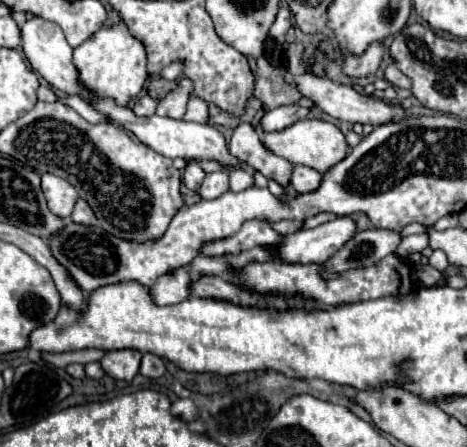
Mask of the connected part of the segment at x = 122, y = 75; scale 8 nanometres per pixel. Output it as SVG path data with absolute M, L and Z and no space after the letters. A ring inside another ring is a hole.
M120 19L116 25L98 29L90 39L74 49L74 65L80 71L80 83L96 93L96 97L114 97L118 105L128 105L148 79L146 73L146 49L136 39L126 23Z

